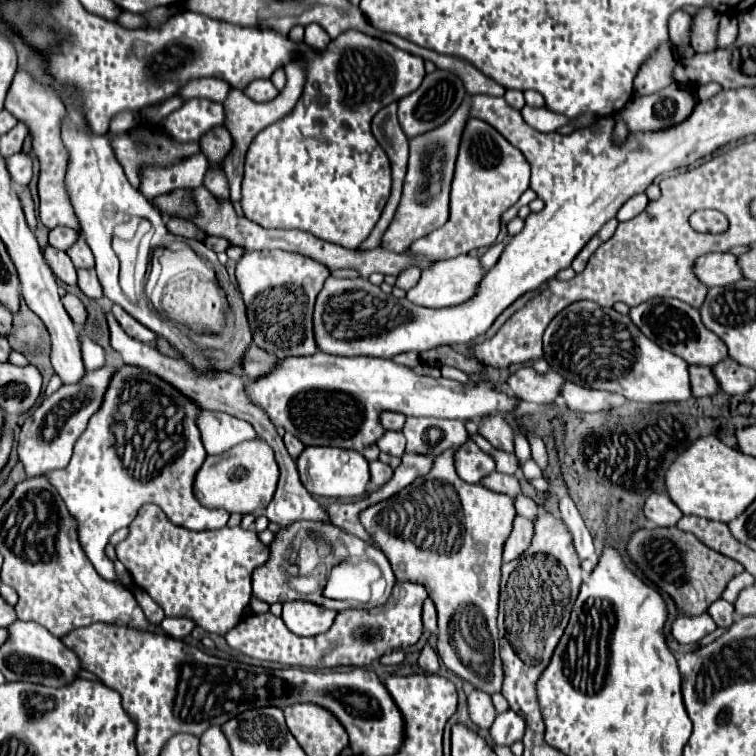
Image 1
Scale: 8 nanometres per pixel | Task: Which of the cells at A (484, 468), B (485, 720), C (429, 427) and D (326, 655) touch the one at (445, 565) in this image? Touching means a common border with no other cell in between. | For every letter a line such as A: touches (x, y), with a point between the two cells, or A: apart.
A: touches (457, 474)
B: touches (481, 690)
C: touches (445, 450)
D: touches (417, 583)

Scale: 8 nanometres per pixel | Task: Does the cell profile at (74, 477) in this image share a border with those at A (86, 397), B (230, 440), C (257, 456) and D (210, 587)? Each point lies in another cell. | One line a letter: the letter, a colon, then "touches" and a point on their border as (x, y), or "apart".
A: touches (85, 428)
B: touches (200, 434)
C: touches (198, 499)
D: touches (172, 521)

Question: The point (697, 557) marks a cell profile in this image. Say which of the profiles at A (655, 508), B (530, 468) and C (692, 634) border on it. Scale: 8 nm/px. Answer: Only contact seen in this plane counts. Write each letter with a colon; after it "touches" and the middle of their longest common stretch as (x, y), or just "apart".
A: touches (664, 527)
B: apart
C: touches (692, 615)

